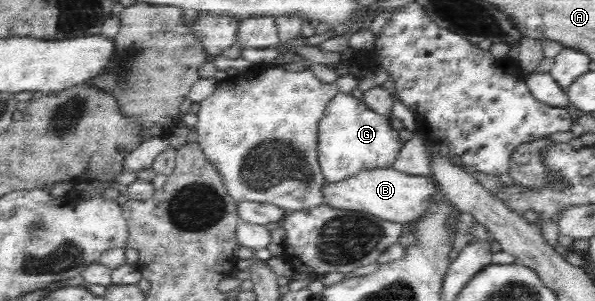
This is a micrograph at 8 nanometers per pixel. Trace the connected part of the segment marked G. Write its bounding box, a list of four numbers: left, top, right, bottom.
[317,89,404,184]

